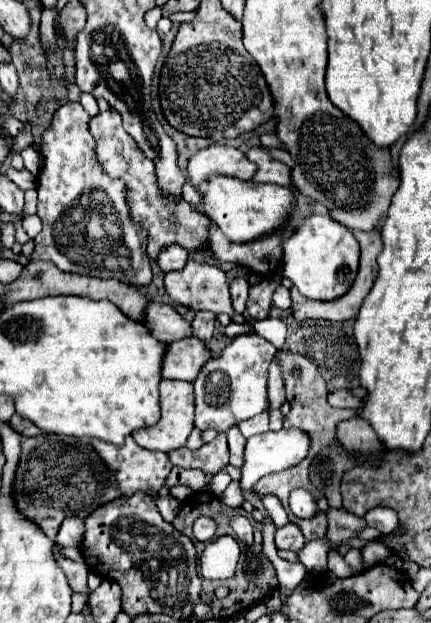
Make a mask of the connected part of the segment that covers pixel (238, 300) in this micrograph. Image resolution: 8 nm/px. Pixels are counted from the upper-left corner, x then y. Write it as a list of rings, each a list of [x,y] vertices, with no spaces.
[[[238,274],[236,278],[230,280],[230,294],[232,294],[232,306],[236,312],[244,312],[246,308],[246,300],[248,300],[248,278],[244,274]]]

